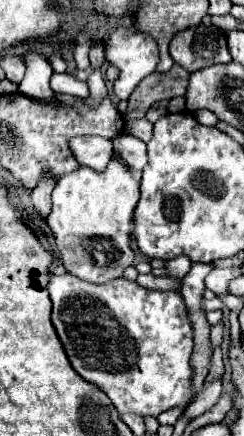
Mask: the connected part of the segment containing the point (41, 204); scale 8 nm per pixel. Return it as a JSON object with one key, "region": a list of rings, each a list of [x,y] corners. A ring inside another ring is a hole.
{"region":[[[46,176],[46,180],[42,180],[42,184],[38,184],[38,188],[34,188],[32,192],[32,208],[40,214],[40,218],[48,218],[50,210],[52,210],[52,202],[50,202],[50,192],[54,188],[54,180],[50,180]]]}

